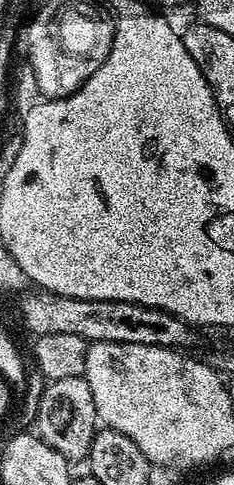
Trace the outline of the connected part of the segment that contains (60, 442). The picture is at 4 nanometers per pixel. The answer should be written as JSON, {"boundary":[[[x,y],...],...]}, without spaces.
{"boundary":[[[75,377],[50,381],[43,387],[45,389],[40,393],[40,402],[36,405],[36,436],[54,447],[54,451],[58,451],[58,455],[62,455],[69,463],[83,462],[98,432],[98,418],[90,383],[85,377]]]}

